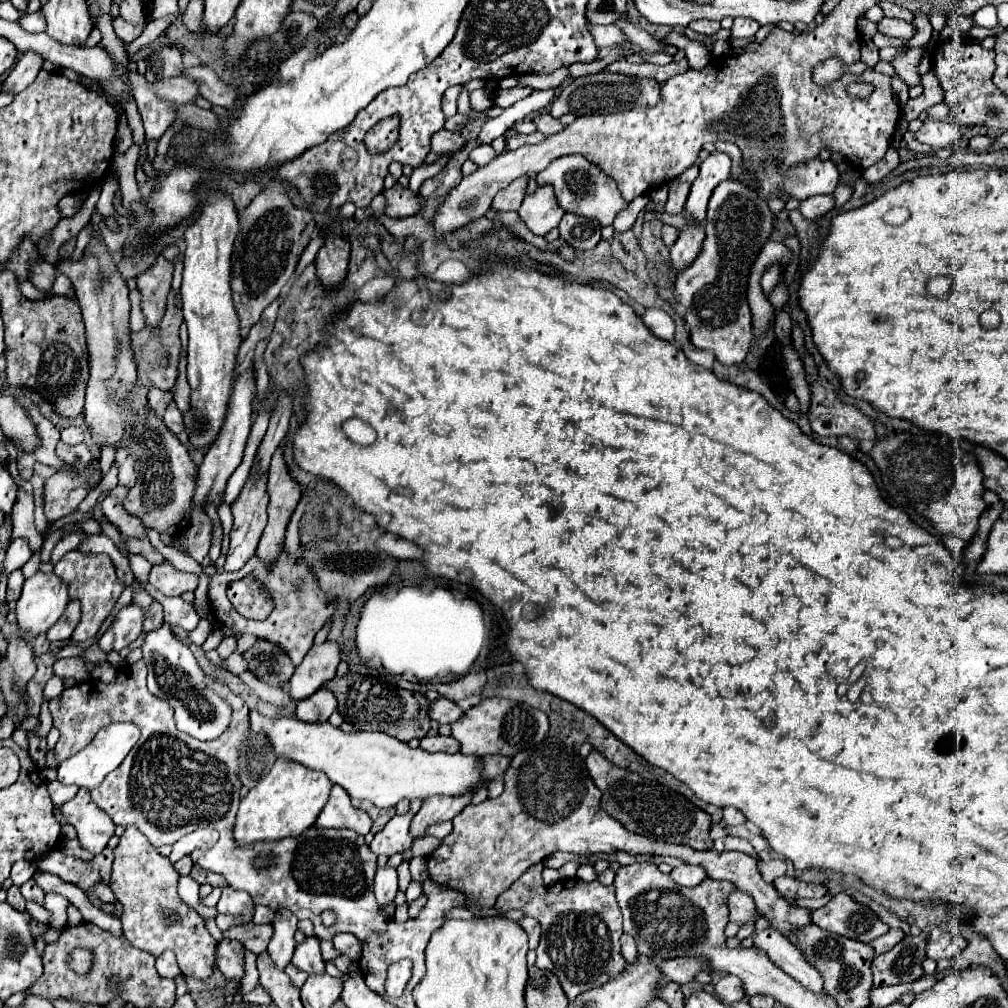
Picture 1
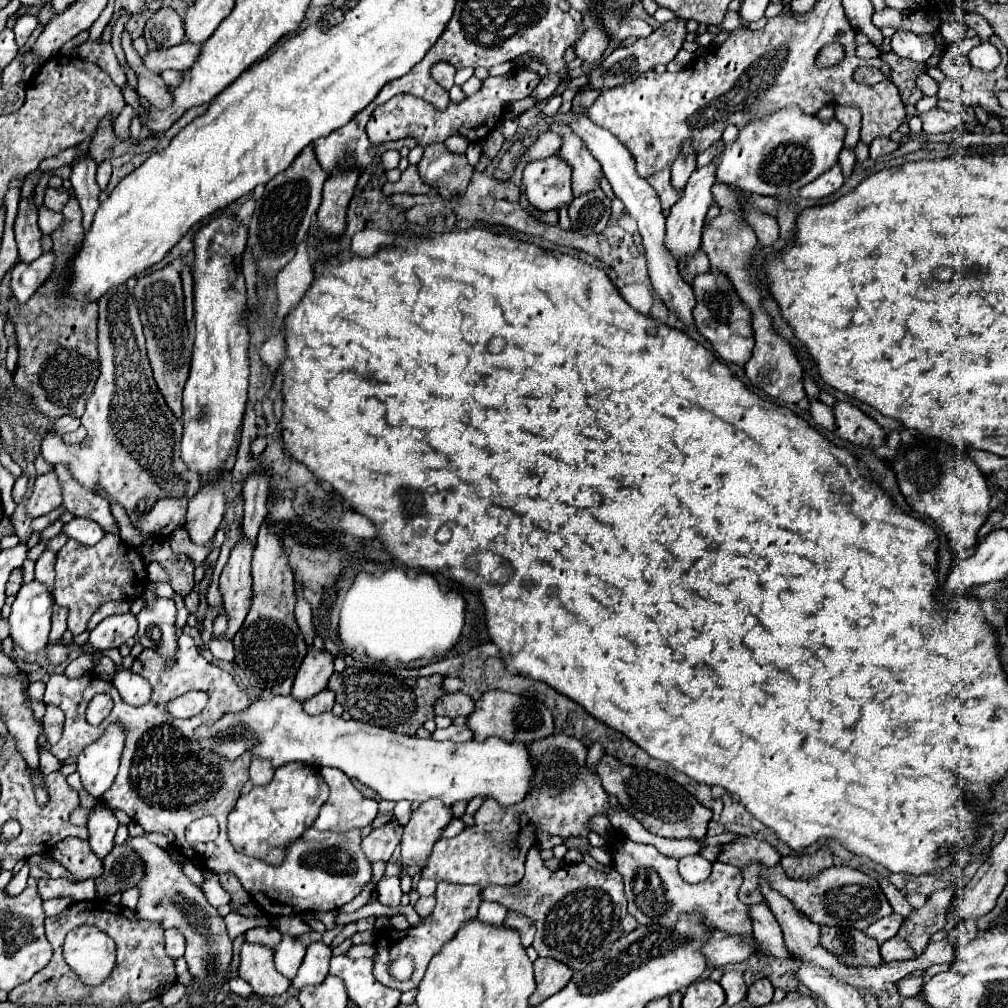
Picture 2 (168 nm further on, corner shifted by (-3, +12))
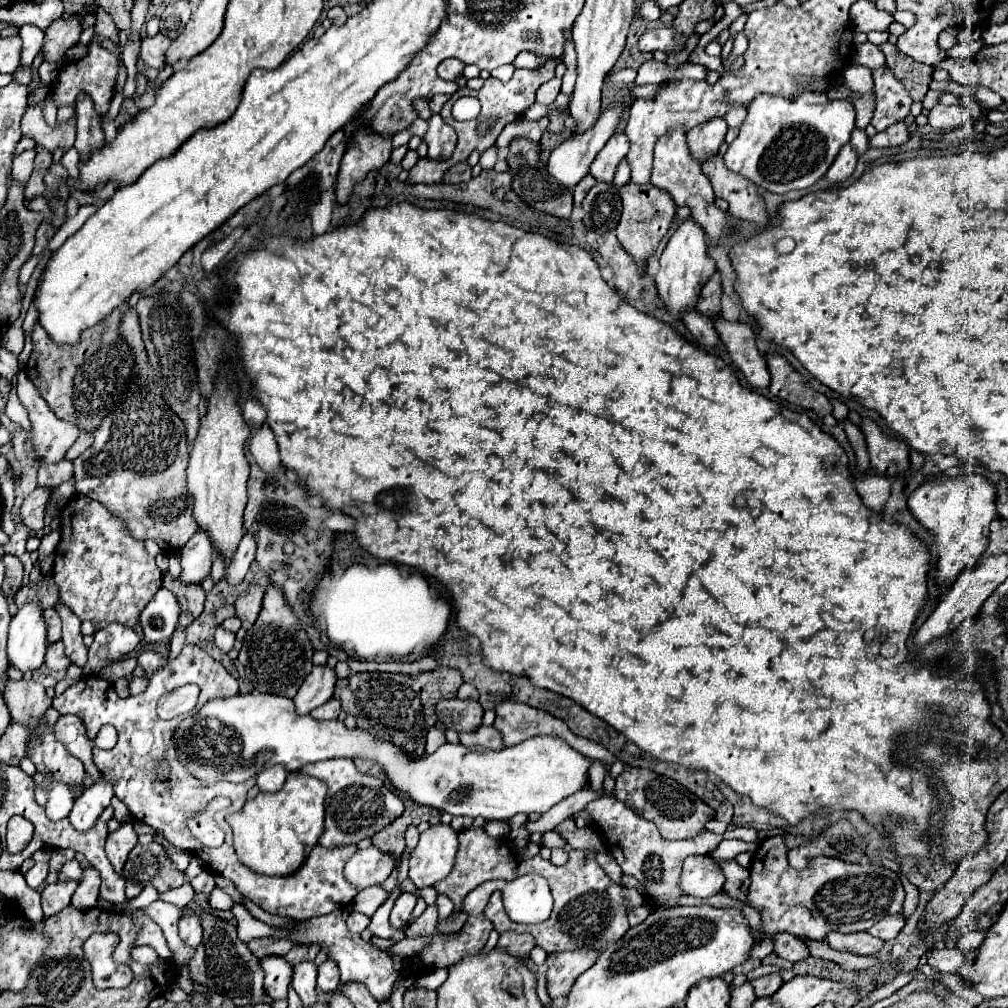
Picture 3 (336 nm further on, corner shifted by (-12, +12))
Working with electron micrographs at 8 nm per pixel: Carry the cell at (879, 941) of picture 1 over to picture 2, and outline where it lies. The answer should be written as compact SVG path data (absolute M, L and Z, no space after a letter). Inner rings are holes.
M893 913L893 915L889 915L889 917L883 917L883 919L875 921L865 933L867 933L869 937L877 939L879 943L883 943L883 941L895 937L895 933L899 931L901 925L903 925L903 917L901 917L899 913Z

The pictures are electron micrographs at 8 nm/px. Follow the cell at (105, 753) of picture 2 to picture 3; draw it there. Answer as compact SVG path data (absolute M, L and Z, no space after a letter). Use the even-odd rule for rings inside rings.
M100 777L98 783L94 783L90 789L84 789L82 795L76 799L74 809L70 813L70 823L76 831L88 831L92 825L96 825L102 811L110 805L110 799L114 795L112 785Z

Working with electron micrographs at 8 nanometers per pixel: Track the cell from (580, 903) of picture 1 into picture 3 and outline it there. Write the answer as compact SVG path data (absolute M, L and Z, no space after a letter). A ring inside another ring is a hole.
M572 849L568 853L568 861L562 867L556 867L550 863L550 860L536 855L528 861L522 861L518 865L517 871L518 876L536 873L548 881L550 891L554 895L552 917L540 925L522 925L522 923L510 921L502 902L502 891L492 893L490 903L484 909L484 915L494 923L494 929L498 933L504 933L504 931L530 933L536 939L536 947L542 947L546 953L570 951L570 949L580 949L580 947L604 949L606 945L618 941L630 927L622 899L628 897L632 901L632 905L644 903L644 897L636 889L628 889L628 887L622 887L622 885L616 885L610 881L610 877L596 861L596 851Z

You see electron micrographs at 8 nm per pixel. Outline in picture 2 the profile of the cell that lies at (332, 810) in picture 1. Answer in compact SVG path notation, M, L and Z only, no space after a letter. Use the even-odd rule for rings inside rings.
M323 767L323 769L321 769L321 775L323 775L323 779L329 783L331 793L329 793L327 803L323 803L321 813L319 813L317 821L313 823L313 827L319 829L319 831L325 831L325 829L329 829L329 831L347 831L347 829L353 829L353 827L363 829L363 827L367 827L367 825L371 825L371 821L373 821L375 815L377 815L377 801L363 797L363 795L353 787L351 779L349 779L345 773L341 773L339 769Z

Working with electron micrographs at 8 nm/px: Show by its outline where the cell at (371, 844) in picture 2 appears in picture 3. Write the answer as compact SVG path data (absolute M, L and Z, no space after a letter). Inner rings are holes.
M374 845L364 849L364 851L358 851L344 867L344 877L346 881L362 891L366 887L372 887L372 885L382 885L388 875L392 873L394 869L394 859L382 851L378 851Z

